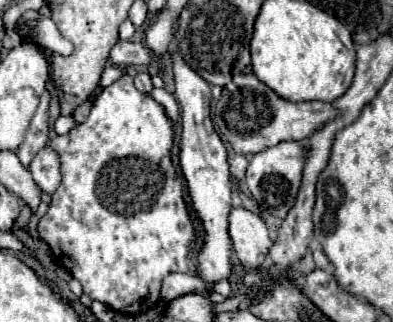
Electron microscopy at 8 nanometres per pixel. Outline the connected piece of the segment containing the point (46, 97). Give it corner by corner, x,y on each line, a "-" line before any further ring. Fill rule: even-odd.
44,91
40,105
38,105
38,109
30,121
24,143
16,153
24,167
28,167
30,161
34,159
34,155
48,143
48,105
50,105
50,93

